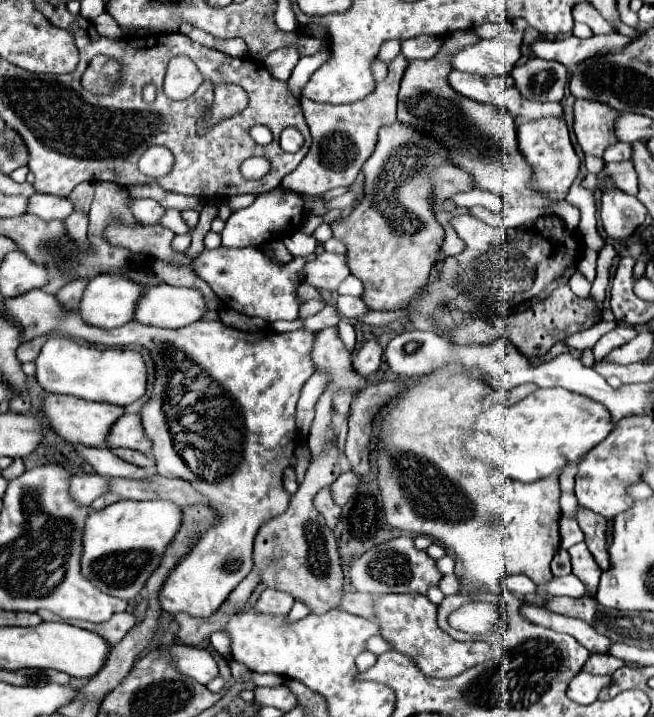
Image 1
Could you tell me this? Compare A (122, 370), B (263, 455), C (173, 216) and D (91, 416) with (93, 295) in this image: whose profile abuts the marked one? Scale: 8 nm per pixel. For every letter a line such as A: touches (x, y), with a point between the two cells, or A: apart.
A: apart
B: touches (100, 326)
C: apart
D: apart

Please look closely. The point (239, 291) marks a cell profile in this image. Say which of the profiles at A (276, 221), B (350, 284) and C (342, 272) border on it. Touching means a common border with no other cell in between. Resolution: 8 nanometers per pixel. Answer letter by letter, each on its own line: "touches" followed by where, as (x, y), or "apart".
A: touches (240, 247)
B: apart
C: touches (301, 270)

